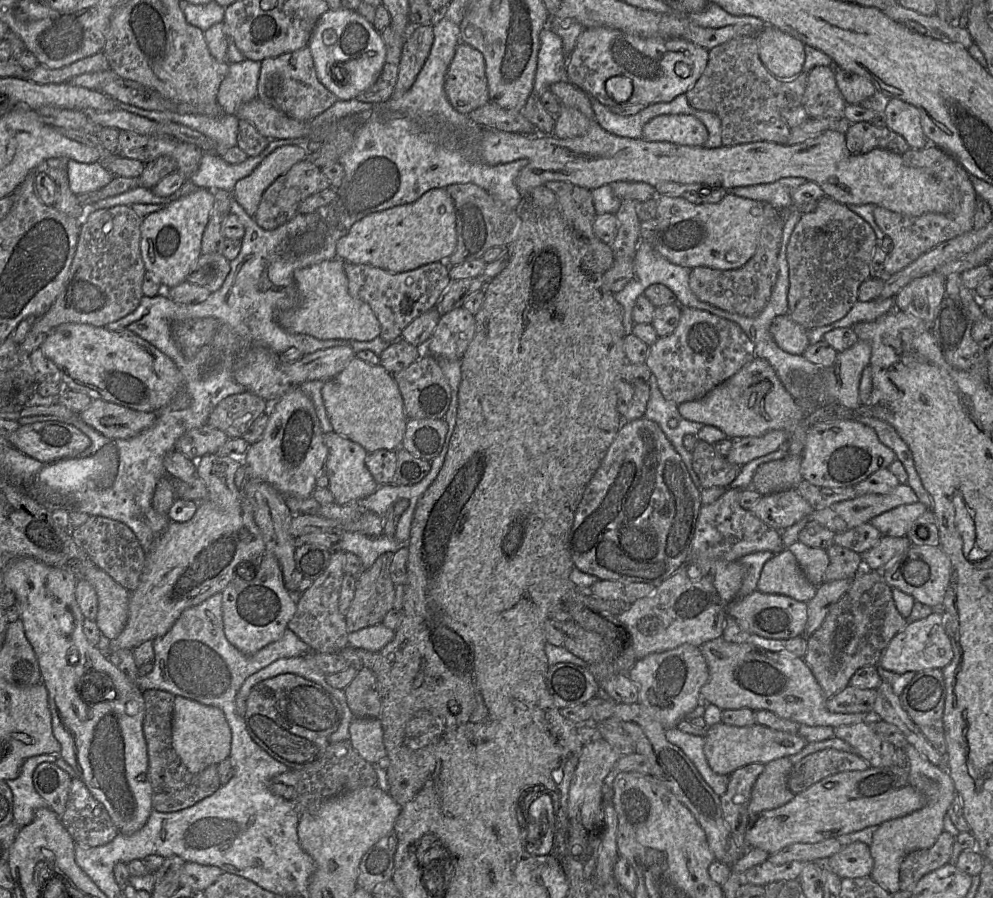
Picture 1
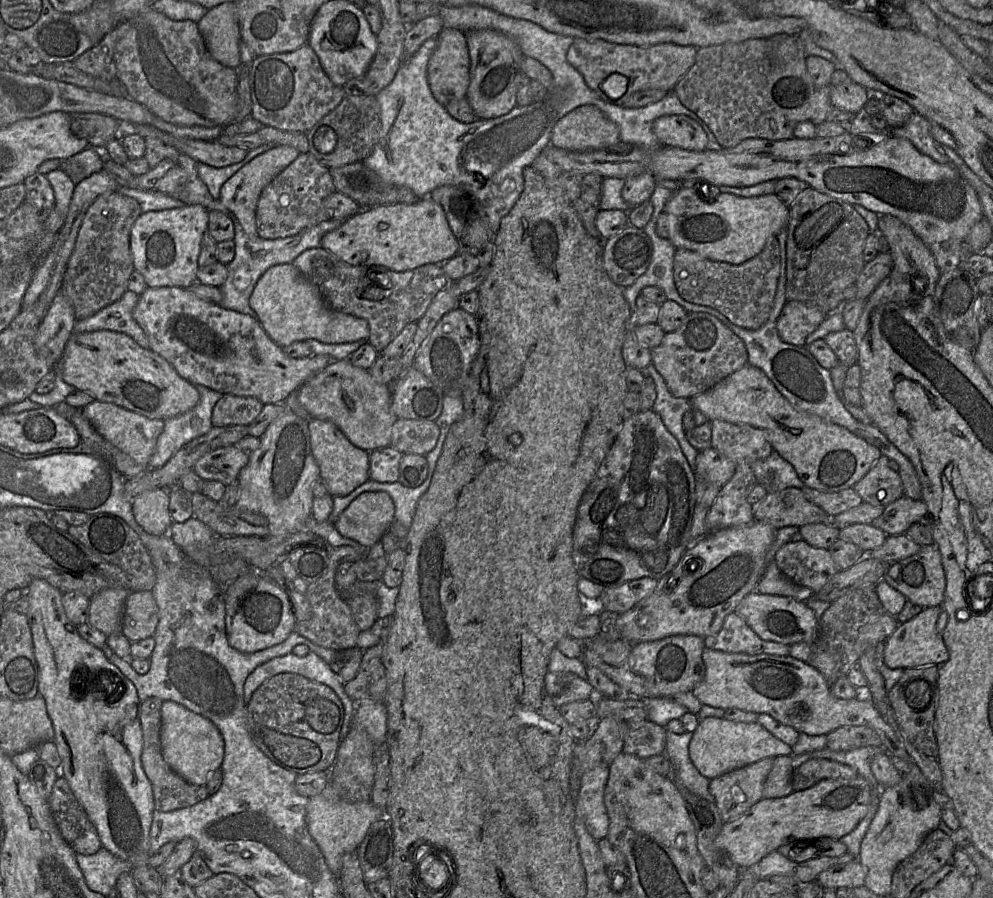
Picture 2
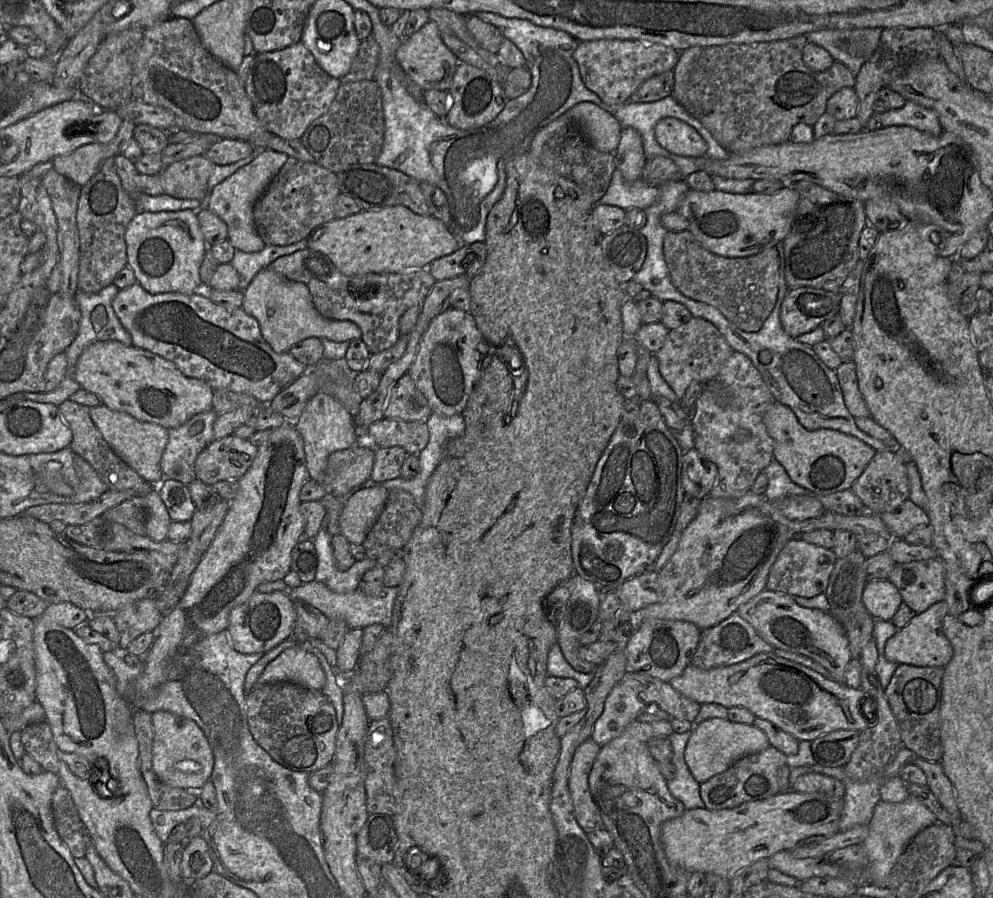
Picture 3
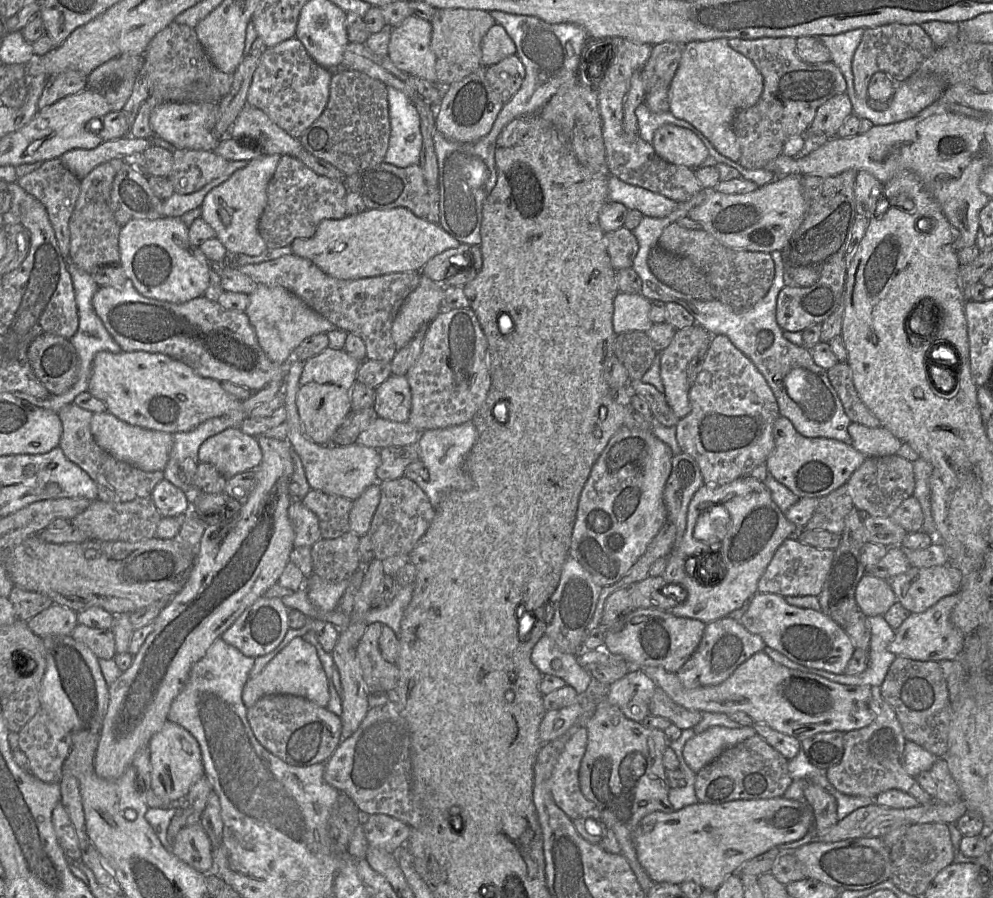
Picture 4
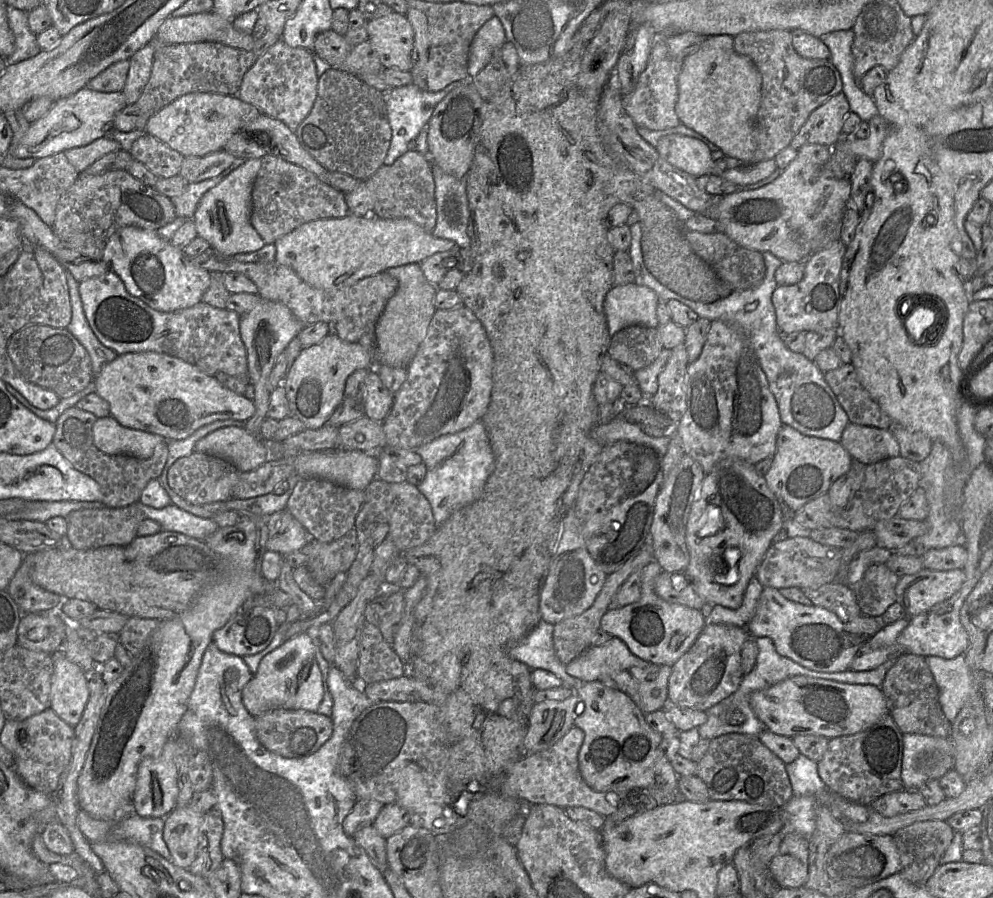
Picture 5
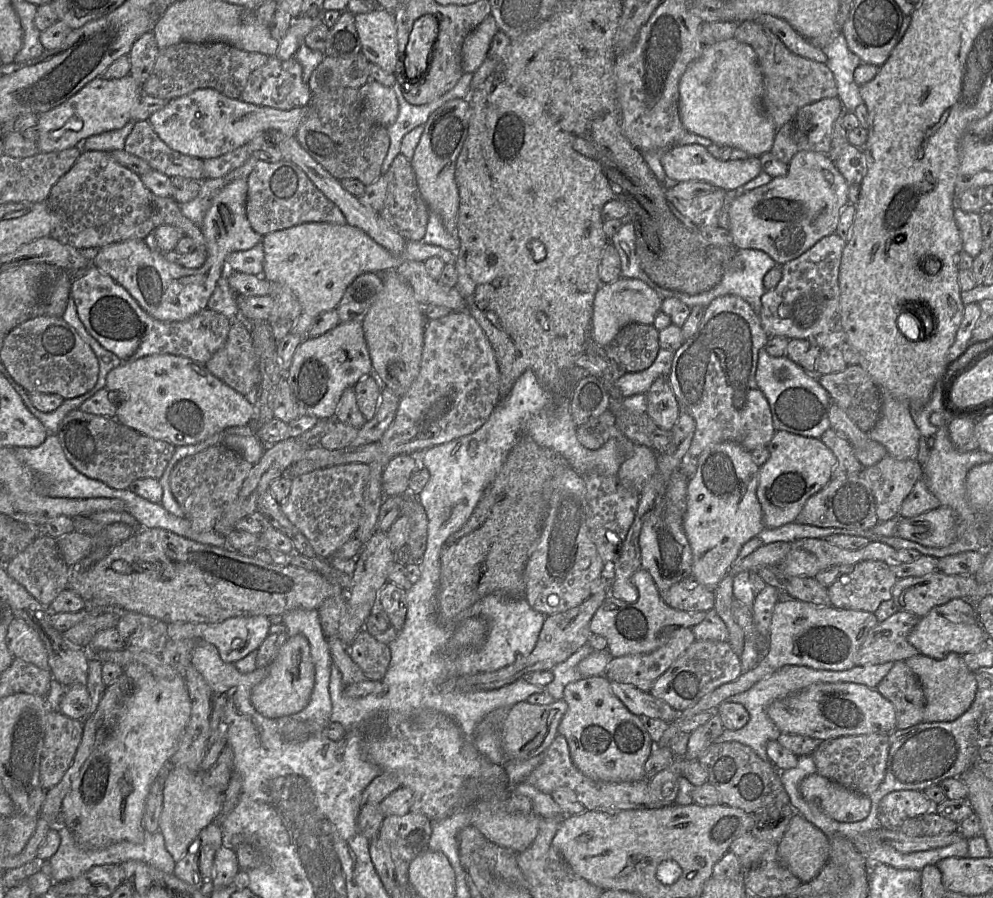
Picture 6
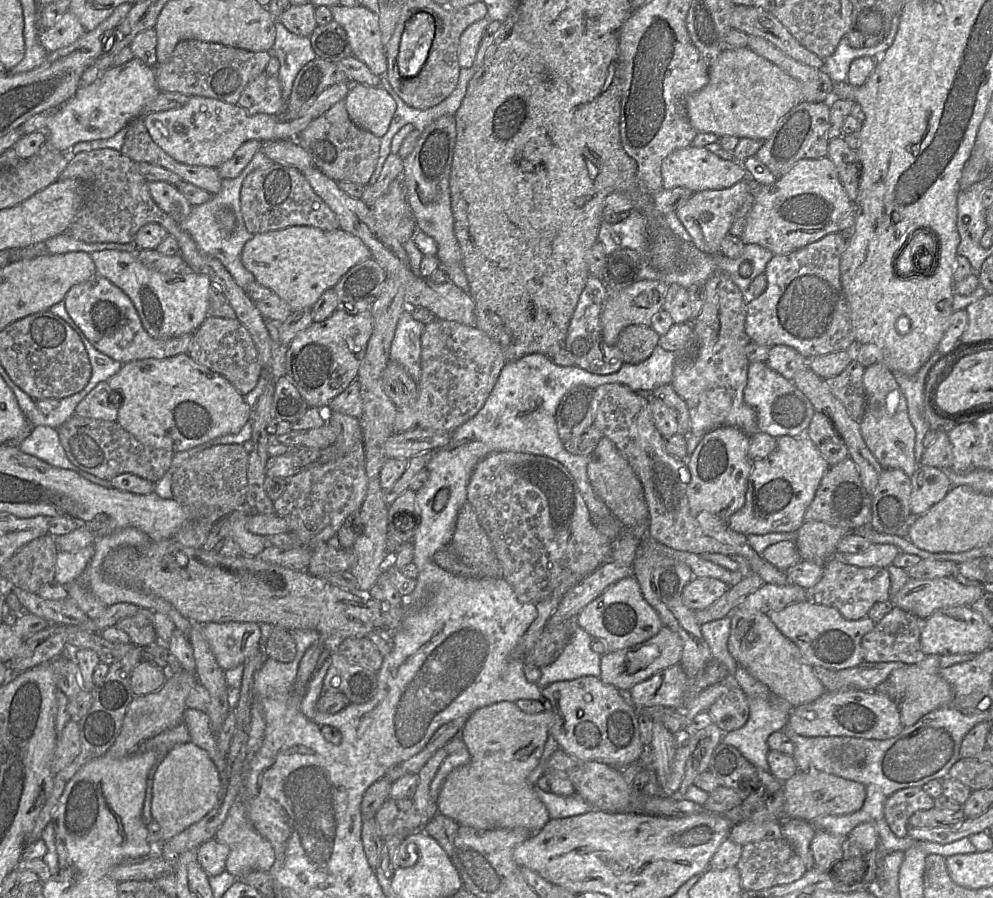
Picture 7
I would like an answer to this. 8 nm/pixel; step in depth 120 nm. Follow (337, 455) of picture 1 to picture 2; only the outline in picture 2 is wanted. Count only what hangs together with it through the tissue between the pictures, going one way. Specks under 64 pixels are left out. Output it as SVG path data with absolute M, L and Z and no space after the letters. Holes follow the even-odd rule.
M311 418L308 421L313 457L319 467L320 477L327 484L331 496L345 496L366 482L369 476L369 453L353 445L341 430L328 420Z

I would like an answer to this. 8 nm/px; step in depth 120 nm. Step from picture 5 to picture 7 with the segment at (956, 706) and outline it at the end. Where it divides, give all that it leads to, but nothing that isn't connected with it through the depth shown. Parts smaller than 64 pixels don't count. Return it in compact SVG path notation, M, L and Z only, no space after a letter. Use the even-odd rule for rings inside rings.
M928 655L921 662L909 664L893 671L888 681L897 691L897 705L904 727L914 725L927 713L948 706L953 700L951 685L939 674L941 655Z

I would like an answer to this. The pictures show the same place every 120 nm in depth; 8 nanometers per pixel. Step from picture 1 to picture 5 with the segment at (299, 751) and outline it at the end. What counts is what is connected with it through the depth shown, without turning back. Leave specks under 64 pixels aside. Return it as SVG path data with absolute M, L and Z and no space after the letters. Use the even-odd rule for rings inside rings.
M277 708L255 717L257 736L269 751L285 758L302 758L315 753L332 735L329 716L306 710Z

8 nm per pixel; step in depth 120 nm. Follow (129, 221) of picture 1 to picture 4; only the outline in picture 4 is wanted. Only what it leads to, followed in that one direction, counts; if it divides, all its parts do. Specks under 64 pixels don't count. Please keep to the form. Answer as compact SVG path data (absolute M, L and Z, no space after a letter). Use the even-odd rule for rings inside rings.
M113 158L93 169L81 180L81 191L70 219L70 256L74 263L91 273L104 265L120 262L119 235L122 226L116 221L111 208L111 189L124 158Z

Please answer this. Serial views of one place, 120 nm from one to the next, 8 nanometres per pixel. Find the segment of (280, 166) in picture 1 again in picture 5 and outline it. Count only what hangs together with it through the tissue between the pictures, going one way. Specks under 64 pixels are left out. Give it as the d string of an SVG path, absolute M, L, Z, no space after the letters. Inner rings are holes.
M261 159L247 160L217 186L205 193L194 214L193 221L198 236L208 241L211 248L226 256L255 252L265 246L264 240L250 222L252 189L260 167Z

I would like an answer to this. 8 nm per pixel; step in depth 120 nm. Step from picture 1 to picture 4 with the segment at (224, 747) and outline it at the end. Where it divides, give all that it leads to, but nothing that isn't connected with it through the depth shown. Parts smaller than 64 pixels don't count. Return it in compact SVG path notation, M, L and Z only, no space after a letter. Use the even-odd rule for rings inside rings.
M167 721L149 741L151 790L162 799L184 800L193 785L205 775L200 746L195 737L182 726Z

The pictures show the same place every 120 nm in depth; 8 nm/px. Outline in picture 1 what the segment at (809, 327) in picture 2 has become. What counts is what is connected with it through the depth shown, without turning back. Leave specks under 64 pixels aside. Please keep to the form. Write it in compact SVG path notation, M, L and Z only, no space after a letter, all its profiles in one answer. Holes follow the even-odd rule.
M789 314L776 316L770 333L780 348L791 354L803 354L810 344L808 330L797 324Z

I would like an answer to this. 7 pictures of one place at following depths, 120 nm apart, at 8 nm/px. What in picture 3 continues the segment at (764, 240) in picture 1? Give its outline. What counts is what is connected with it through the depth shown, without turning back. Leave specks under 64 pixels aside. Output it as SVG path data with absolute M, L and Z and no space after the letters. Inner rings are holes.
M667 231L663 255L671 283L684 296L717 308L744 332L757 332L772 312L778 292L779 256L776 247L741 258L720 256L706 250L688 231Z

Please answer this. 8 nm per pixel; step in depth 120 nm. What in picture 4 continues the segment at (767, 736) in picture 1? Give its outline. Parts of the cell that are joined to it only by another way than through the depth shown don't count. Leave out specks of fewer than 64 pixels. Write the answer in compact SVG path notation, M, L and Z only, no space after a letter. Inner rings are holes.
M752 726L730 729L710 727L689 739L682 751L683 758L696 774L714 761L725 749L756 735Z

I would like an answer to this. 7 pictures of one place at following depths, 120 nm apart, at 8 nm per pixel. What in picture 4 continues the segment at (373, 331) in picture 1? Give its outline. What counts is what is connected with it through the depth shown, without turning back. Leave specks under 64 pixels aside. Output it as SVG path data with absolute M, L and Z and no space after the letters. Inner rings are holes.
M258 284L256 289L249 295L249 305L244 311L253 326L258 343L267 357L278 364L288 364L293 359L293 350L307 337L327 333L338 329L334 324L309 308L300 298L282 287L269 287Z

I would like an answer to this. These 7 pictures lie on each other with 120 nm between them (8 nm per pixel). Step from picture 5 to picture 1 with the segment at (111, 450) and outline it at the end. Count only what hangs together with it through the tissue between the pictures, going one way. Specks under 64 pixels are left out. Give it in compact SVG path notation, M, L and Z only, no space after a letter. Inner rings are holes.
M95 399L79 413L79 417L107 438L129 439L150 428L155 423L157 414Z

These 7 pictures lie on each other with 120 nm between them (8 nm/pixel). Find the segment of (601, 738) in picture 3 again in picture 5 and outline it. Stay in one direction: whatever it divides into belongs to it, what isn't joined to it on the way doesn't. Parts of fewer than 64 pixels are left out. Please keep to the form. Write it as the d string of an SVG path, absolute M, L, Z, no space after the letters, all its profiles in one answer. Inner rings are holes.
M649 665L646 668L633 666L628 672L639 686L640 705L644 715L661 710L667 701L667 686L671 666Z

